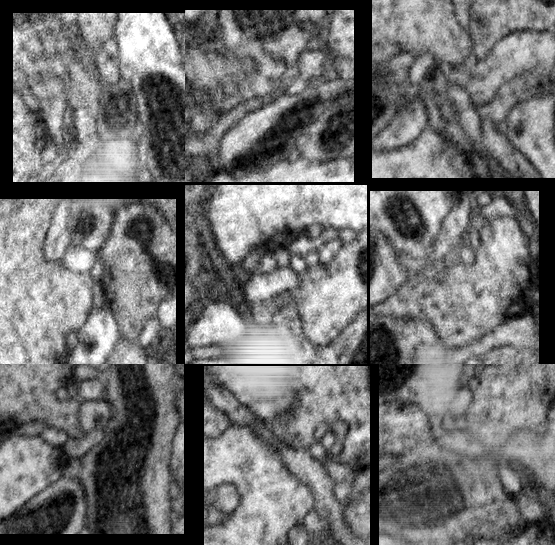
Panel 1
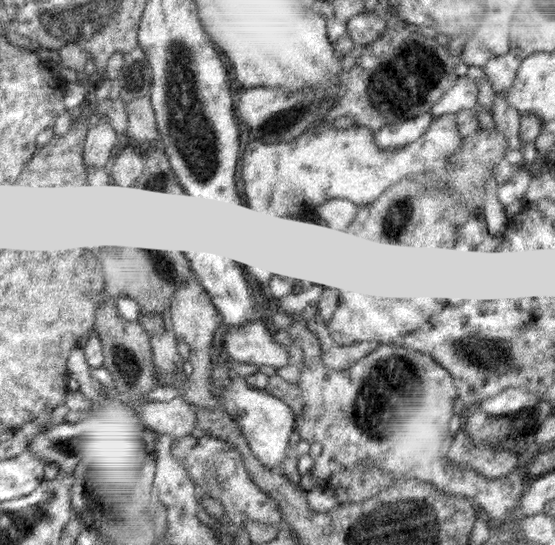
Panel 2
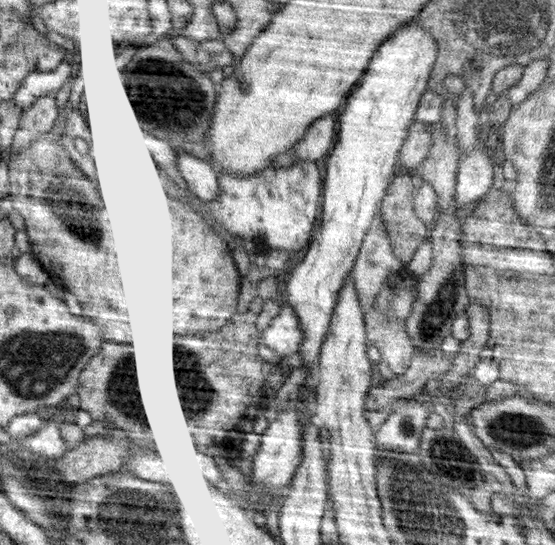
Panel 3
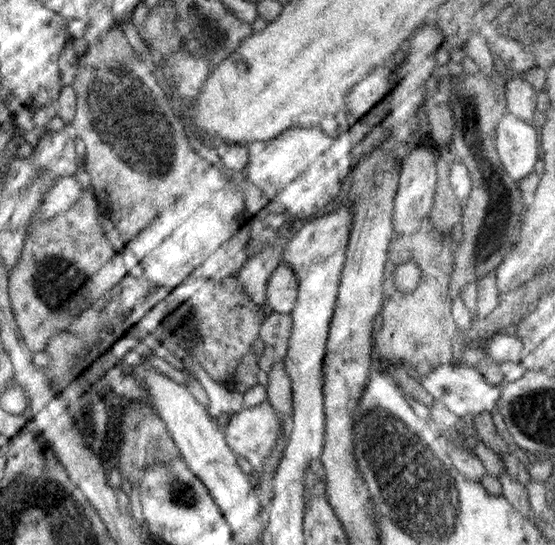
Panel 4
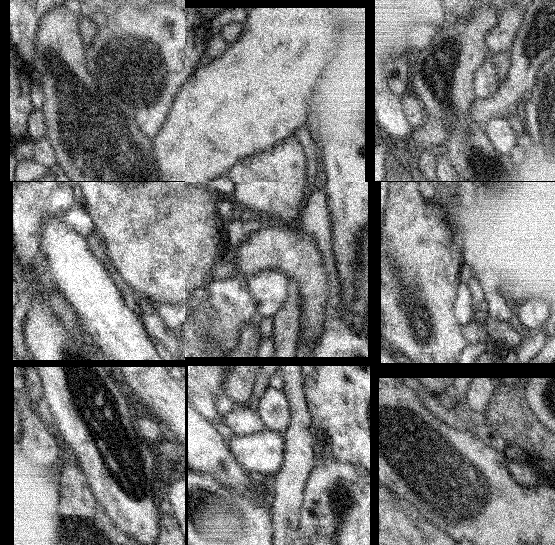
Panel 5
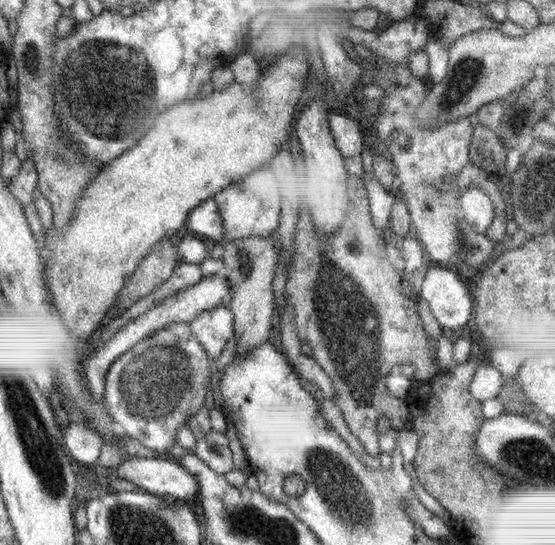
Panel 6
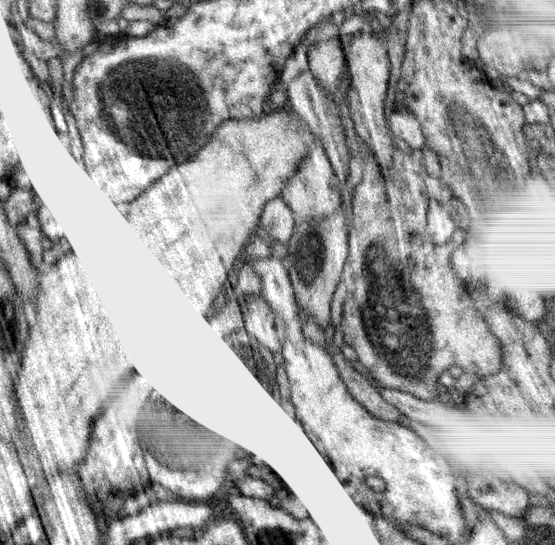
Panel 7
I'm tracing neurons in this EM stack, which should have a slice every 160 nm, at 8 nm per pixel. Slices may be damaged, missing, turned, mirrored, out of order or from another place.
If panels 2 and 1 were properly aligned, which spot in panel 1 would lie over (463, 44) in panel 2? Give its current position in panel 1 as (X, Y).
(429, 36)

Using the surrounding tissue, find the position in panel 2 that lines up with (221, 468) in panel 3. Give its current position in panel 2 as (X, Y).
(341, 487)

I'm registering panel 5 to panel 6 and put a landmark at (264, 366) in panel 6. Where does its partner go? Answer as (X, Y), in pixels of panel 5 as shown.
(311, 317)

